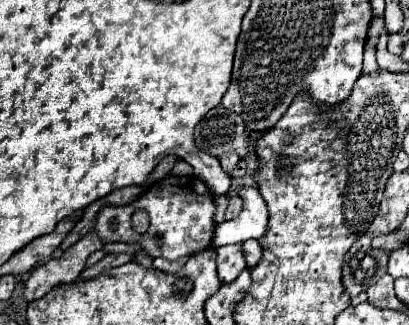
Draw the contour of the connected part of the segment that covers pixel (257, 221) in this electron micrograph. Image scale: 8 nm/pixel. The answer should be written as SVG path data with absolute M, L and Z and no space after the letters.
M241 187L237 195L243 199L243 209L235 219L215 225L213 233L215 247L243 243L247 239L259 239L267 231L269 213L261 193L255 187Z

